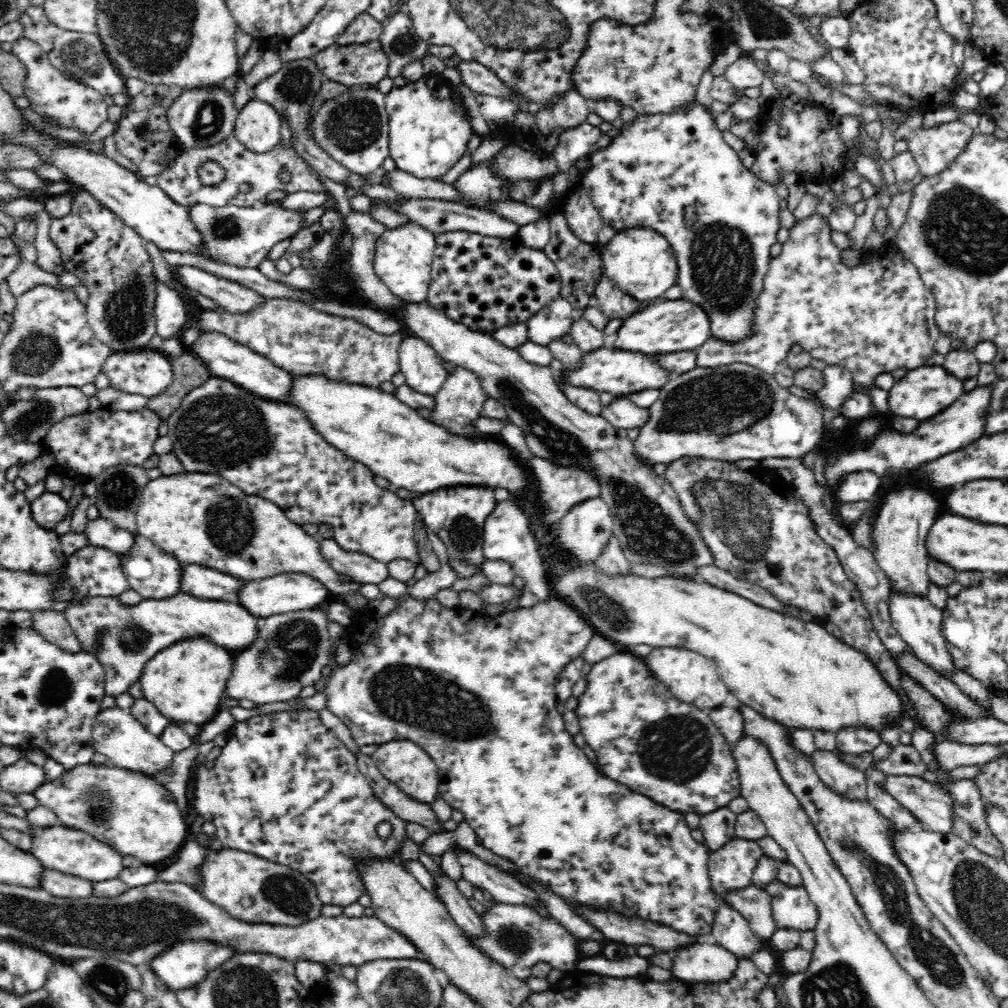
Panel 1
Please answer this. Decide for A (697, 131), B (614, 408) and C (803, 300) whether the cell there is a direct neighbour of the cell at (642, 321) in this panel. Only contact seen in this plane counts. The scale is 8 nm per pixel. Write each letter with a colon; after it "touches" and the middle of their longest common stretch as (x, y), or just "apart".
A: touches (704, 311)
B: apart
C: touches (703, 343)

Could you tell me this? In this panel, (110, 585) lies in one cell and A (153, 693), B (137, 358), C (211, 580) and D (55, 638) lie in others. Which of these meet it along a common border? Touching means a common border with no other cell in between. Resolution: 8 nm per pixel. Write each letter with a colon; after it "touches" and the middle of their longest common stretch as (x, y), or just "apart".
A: apart
B: apart
C: apart
D: apart

